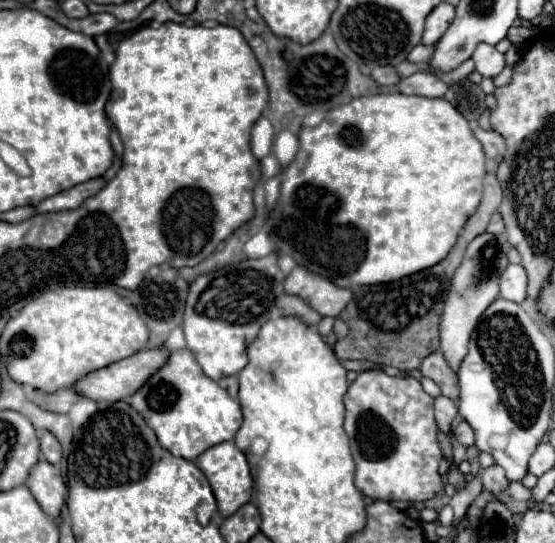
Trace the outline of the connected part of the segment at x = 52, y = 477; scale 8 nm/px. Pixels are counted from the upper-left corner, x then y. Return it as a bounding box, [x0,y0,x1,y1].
[26,458,68,518]

